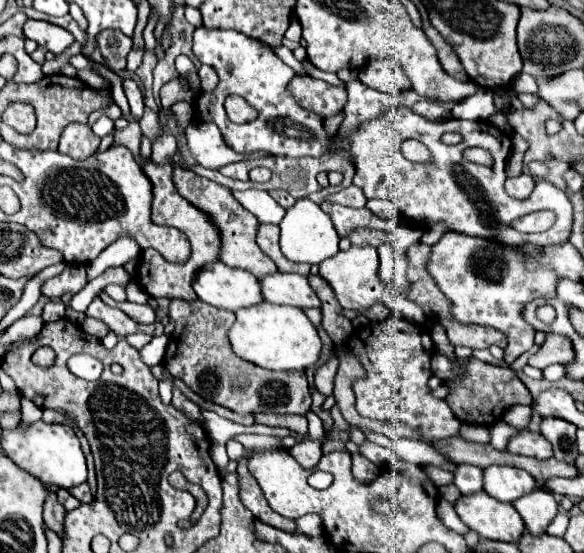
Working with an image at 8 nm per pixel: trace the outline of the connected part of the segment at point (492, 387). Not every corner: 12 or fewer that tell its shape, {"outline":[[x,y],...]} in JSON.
{"outline":[[461,360],[445,402],[465,424],[495,424],[533,404],[509,366]]}

